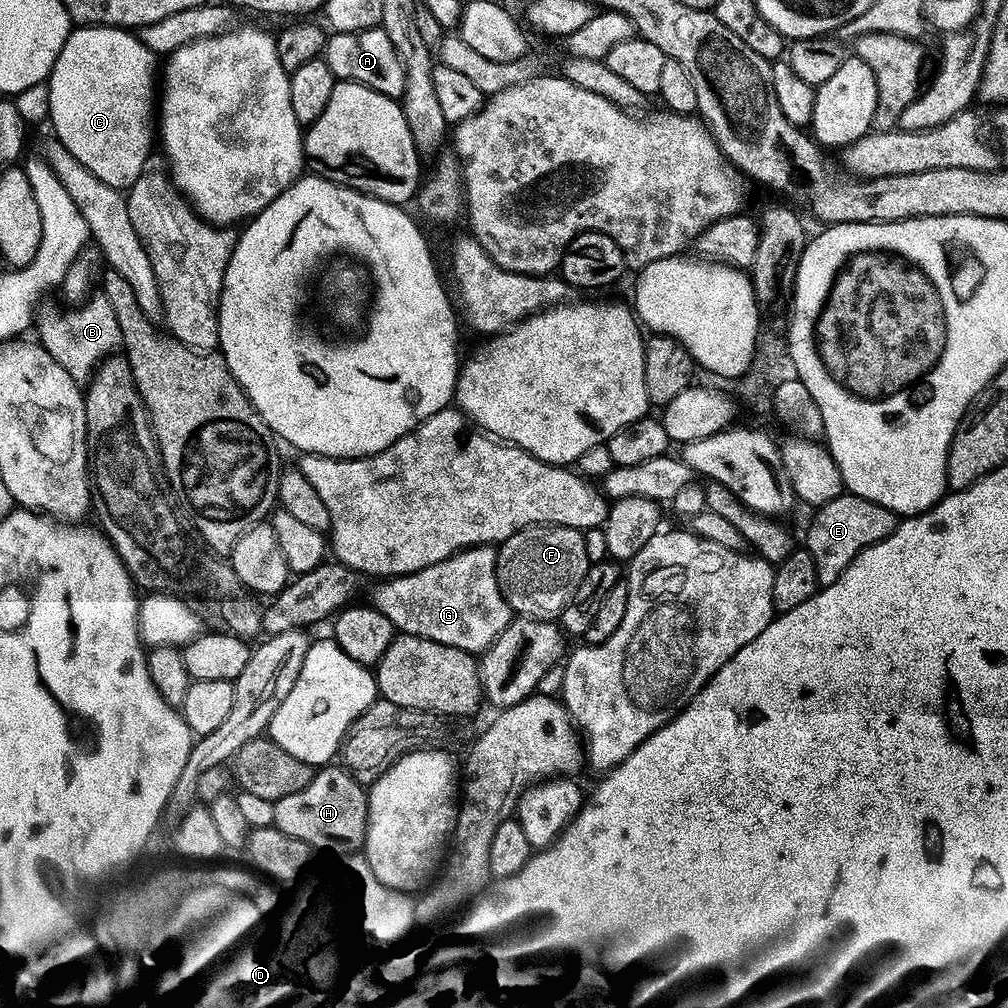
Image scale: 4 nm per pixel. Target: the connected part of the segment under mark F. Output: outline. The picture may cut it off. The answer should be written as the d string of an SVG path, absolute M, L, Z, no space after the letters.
M548 522L543 526L524 524L503 537L498 575L525 613L556 614L569 607L578 578L582 578L590 563L588 536L589 533L576 524Z

